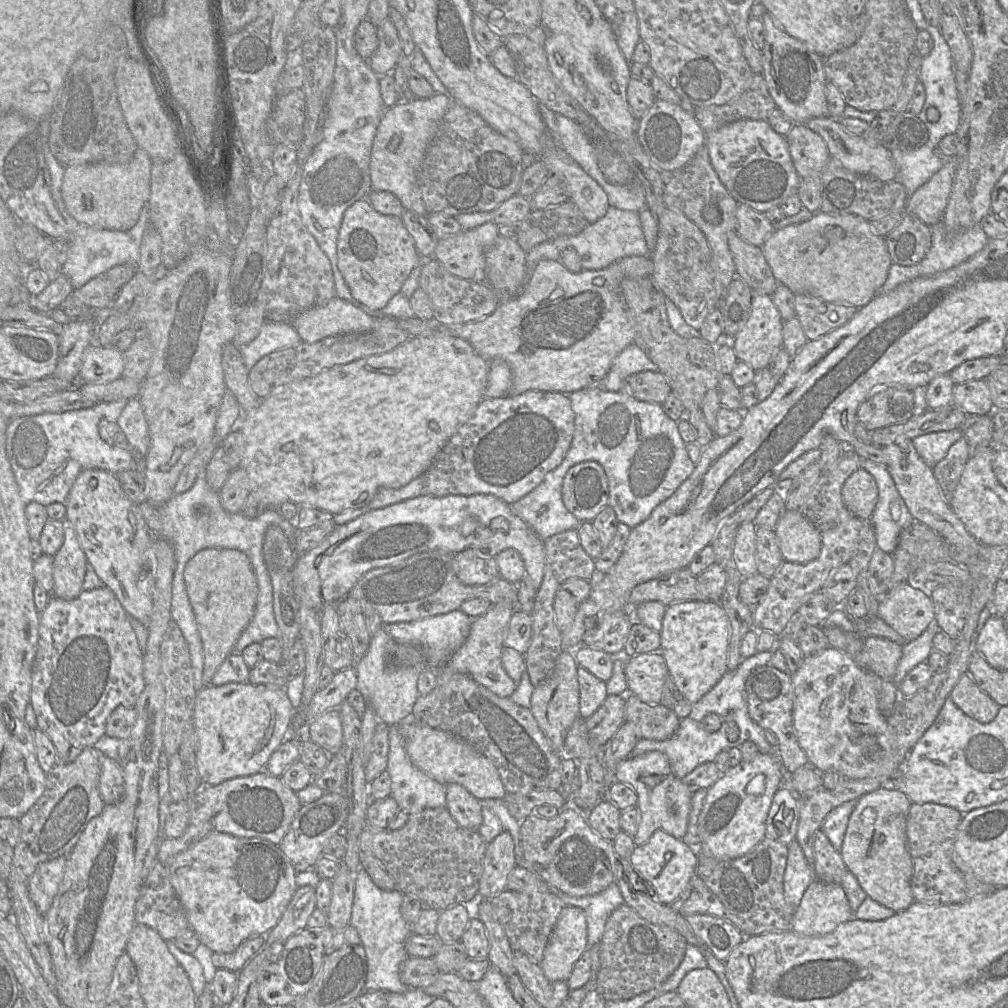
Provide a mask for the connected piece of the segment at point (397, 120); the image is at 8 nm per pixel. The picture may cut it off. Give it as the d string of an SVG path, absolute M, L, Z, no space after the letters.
M435 93L426 99L399 101L393 107L385 110L378 125L371 151L372 190L391 192L400 200L405 210L424 216L428 214L418 185L418 171L452 101L446 94Z

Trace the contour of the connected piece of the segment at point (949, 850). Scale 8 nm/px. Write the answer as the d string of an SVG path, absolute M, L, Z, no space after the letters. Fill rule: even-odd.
M912 803L906 823L907 846L913 861L911 887L915 901L953 905L991 894L998 888L961 871L953 861L954 843L963 814L936 803Z

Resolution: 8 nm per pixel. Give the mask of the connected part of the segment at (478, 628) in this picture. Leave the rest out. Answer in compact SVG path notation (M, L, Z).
M498 603L493 604L483 615L473 618L466 641L445 662L456 672L470 676L499 697L510 697L517 686L504 670L501 661L503 642L514 611L510 603Z

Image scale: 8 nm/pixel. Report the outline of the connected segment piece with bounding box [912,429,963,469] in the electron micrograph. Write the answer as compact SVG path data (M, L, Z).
M961 429L936 431L912 439L918 455L930 468L942 460L949 448L963 436Z

